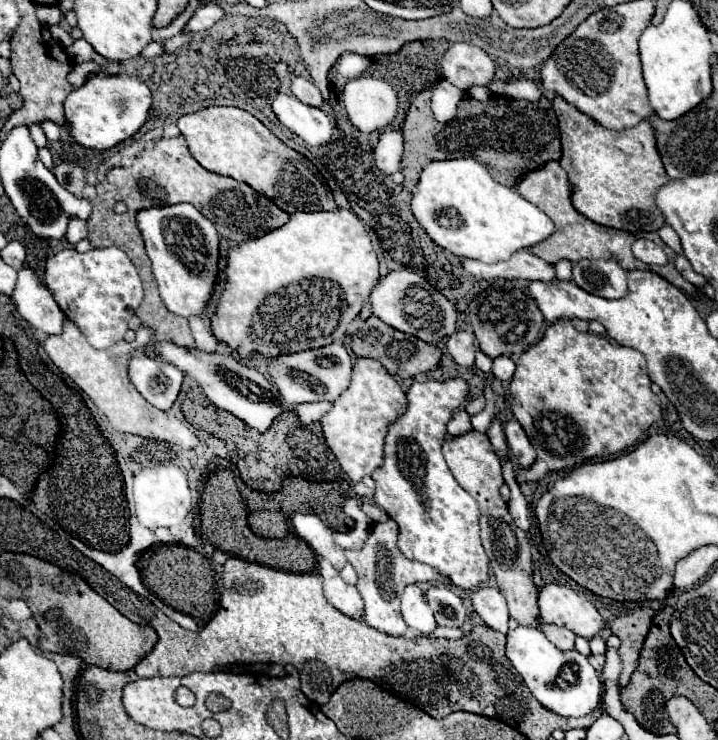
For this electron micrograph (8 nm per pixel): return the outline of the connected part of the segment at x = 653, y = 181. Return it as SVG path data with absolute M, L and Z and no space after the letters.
M559 95L553 99L553 109L561 125L563 157L559 165L569 173L575 209L587 219L611 229L629 233L659 231L665 217L655 205L655 193L669 183L669 177L657 151L653 125L645 119L635 127L613 131L599 125Z

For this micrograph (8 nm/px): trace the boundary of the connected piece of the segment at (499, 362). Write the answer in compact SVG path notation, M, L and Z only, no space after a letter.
M501 355L499 359L493 359L493 375L501 381L509 381L513 377L515 371L515 363L511 361L511 357Z

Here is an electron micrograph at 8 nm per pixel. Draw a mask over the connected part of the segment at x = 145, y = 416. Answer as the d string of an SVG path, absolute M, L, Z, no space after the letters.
M65 319L63 333L47 337L43 341L43 349L47 351L49 359L73 379L73 383L89 395L89 399L95 403L95 407L109 419L115 431L119 433L133 433L145 439L157 439L171 445L179 445L181 449L193 449L195 447L195 431L183 431L181 419L163 419L163 411L147 403L135 387L131 387L131 381L127 379L127 363L131 359L131 347L139 347L141 341L125 343L119 341L109 349L95 349L87 343L85 335Z

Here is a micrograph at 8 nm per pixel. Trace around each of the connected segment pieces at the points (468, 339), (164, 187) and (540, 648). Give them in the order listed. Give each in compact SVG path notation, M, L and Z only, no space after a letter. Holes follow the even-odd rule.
M455 331L455 335L451 335L449 341L447 341L447 351L455 359L455 363L459 363L463 367L473 367L475 365L475 339L473 339L473 333Z
M164 127L155 128L146 133L138 132L133 137L127 140L145 140L146 148L136 157L125 157L123 165L111 169L107 173L107 177L97 185L97 197L93 199L93 213L91 217L87 219L87 225L89 225L89 241L93 247L119 247L123 249L129 259L135 263L139 275L141 275L141 281L143 281L143 287L145 287L145 299L143 303L139 305L139 309L135 311L135 315L143 321L143 325L147 327L153 327L155 329L155 337L153 337L153 343L155 339L167 339L179 347L195 347L195 341L191 337L191 331L189 331L189 325L187 325L187 319L185 317L177 317L173 315L171 311L167 311L167 307L163 305L161 297L159 297L159 291L157 291L157 283L155 283L155 277L151 275L151 265L149 265L149 257L145 253L145 243L143 243L143 237L141 237L141 231L137 225L127 225L127 219L129 217L135 217L137 211L141 209L149 209L149 207L163 207L165 201L167 205L175 205L175 203L191 203L197 211L201 211L213 225L215 229L219 231L221 237L233 241L233 243L243 243L247 239L255 239L255 237L261 237L273 229L279 229L283 227L287 221L289 221L289 215L285 211L281 211L273 201L269 201L265 195L257 193L255 189L251 189L247 183L239 183L231 177L223 177L223 175L217 175L217 173L211 173L207 169L203 169L189 153L187 149L187 143L185 143L185 137L179 135L179 137L172 137L173 139L163 139ZM123 201L127 205L127 213L119 215L115 213L115 203Z
M517 627L507 631L505 655L519 671L533 697L549 711L563 717L585 717L599 705L603 685L599 681L599 673L589 665L587 657L575 649L557 649L539 629Z

